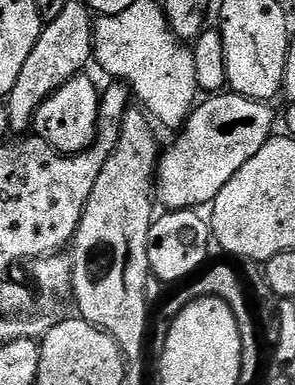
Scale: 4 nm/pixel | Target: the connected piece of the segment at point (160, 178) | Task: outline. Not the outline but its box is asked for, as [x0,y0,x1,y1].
[153,90,277,210]

